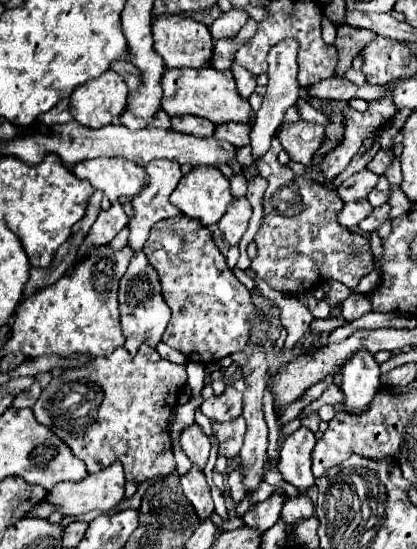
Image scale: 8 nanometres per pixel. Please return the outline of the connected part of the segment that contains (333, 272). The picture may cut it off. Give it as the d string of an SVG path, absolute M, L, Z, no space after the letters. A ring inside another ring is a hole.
M277 137L271 141L271 149L267 155L259 159L259 175L265 177L269 183L263 195L263 219L261 227L255 235L255 245L257 245L257 257L251 261L251 269L259 279L265 279L273 289L287 293L287 295L299 295L299 293L309 293L315 289L313 285L327 283L329 279L337 279L345 283L349 289L355 289L361 277L371 273L375 269L371 249L369 249L369 239L351 233L349 229L341 227L337 223L337 213L343 207L343 201L337 197L335 191L315 183L309 175L295 175L287 165L281 165L277 161L277 153L283 147L279 145Z

